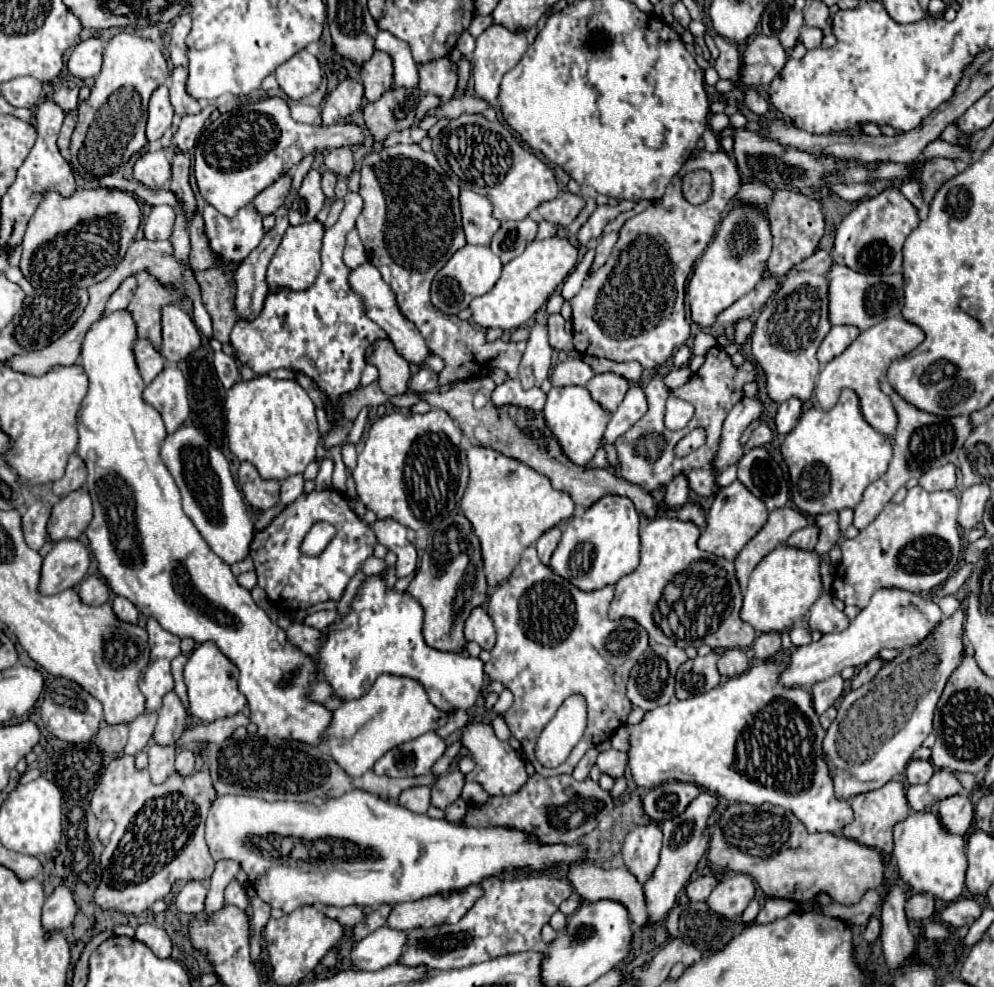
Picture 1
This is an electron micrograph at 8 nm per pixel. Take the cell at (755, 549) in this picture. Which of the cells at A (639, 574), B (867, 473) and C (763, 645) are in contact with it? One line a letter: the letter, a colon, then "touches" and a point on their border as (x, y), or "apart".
A: touches (736, 577)
B: touches (800, 510)
C: apart

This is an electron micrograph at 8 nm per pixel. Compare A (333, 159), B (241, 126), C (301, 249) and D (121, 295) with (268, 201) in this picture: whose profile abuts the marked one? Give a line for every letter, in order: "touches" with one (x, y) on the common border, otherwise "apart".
A: apart
B: touches (269, 185)
C: apart
D: apart

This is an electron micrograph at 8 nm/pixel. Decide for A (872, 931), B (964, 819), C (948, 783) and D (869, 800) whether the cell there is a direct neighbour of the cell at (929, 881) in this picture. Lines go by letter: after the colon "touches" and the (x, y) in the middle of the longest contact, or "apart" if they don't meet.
A: apart
B: touches (946, 827)
C: touches (923, 810)
D: touches (892, 831)

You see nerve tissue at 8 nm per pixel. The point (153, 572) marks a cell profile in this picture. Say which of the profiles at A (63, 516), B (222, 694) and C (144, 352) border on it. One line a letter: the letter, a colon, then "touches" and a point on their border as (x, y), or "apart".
A: touches (87, 493)
B: touches (231, 662)
C: touches (136, 363)

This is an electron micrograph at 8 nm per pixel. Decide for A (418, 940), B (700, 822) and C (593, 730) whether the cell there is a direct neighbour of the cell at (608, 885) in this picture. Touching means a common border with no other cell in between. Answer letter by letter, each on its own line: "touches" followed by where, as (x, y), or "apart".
A: touches (570, 883)
B: touches (646, 904)
C: apart

